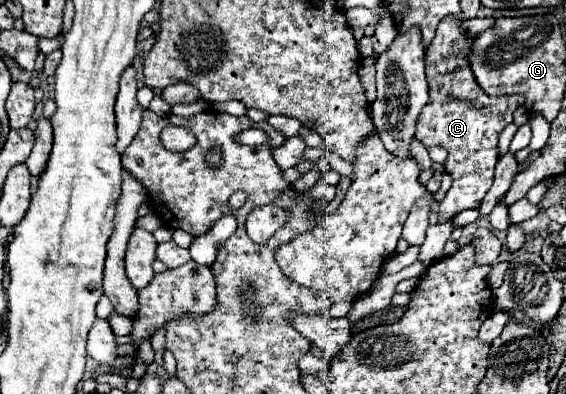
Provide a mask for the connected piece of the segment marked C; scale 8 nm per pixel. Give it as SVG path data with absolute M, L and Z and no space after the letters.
M443 69L441 77L433 75L433 71L429 71L429 75L431 75L431 79L437 77L433 87L441 87L443 93L433 103L425 105L425 109L421 111L421 119L417 121L415 137L425 147L441 145L449 151L445 167L453 177L453 185L447 191L445 199L439 203L439 223L445 223L459 211L477 209L481 205L485 193L491 189L495 165L499 161L499 153L497 153L499 133L513 121L513 113L523 103L523 97L521 95L489 97L489 95L481 93L481 89L479 89L479 97L475 101L459 101L459 99L451 97L453 87L451 87L449 79L451 79L453 71Z

